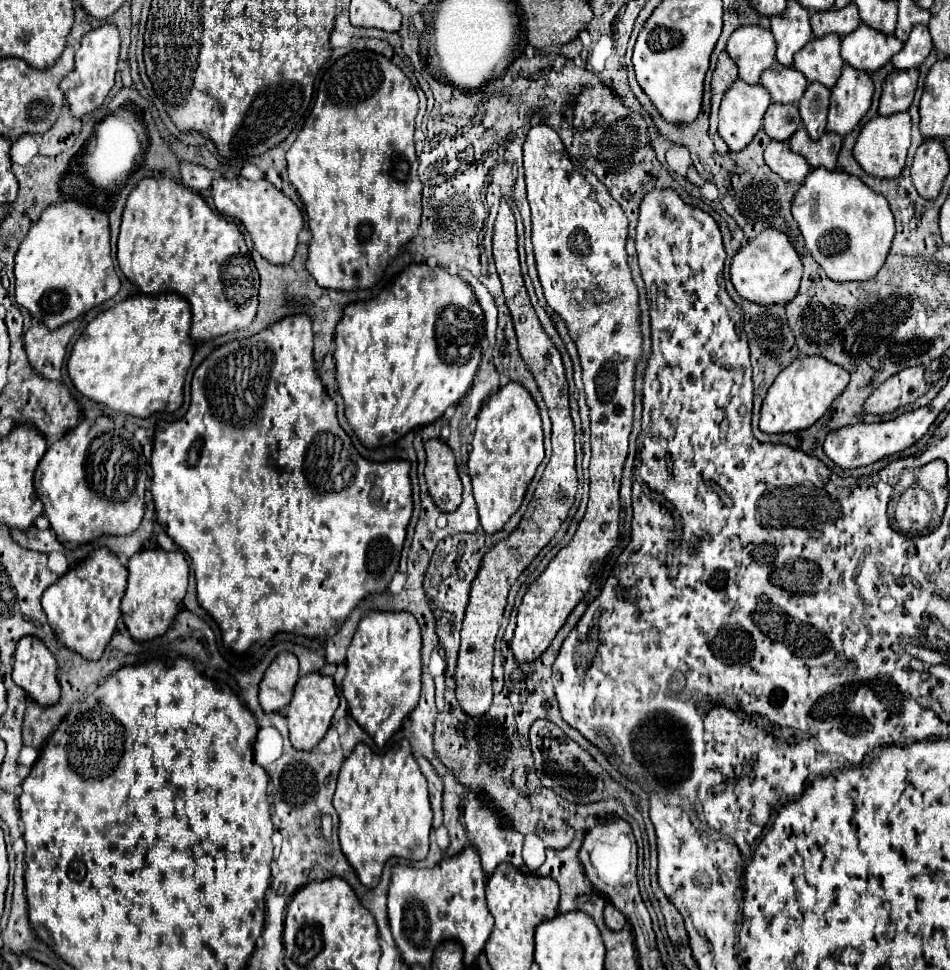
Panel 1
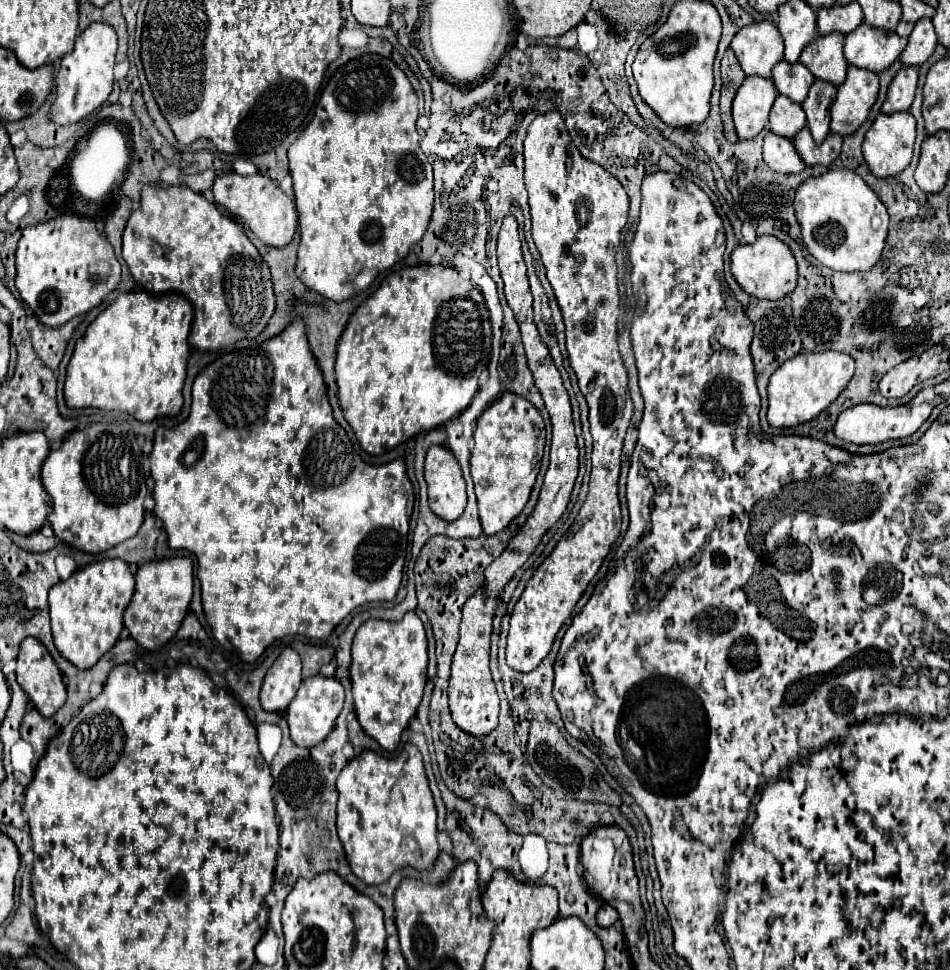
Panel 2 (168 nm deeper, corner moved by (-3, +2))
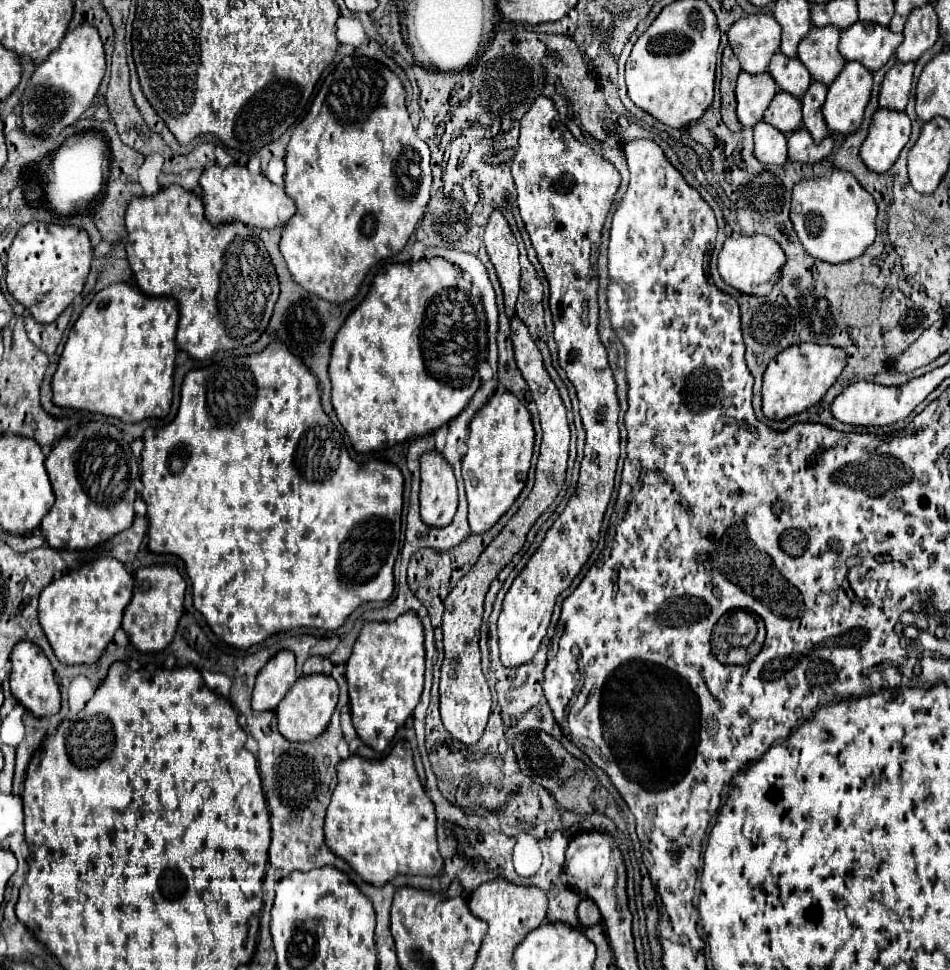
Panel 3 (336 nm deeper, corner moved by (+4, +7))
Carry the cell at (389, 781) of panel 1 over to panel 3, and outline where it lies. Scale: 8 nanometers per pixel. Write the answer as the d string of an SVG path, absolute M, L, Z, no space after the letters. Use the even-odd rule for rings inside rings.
M398 740L390 754L382 760L366 760L352 754L350 758L340 760L336 772L338 786L332 794L324 824L326 844L336 856L344 858L364 878L364 882L370 882L374 886L384 886L398 874L436 876L442 872L442 858L436 844L434 804L426 796L426 790L418 778L408 740Z

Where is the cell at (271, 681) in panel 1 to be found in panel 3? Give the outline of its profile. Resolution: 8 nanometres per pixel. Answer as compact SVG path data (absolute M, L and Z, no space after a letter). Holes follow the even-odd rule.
M280 650L272 656L266 666L258 672L254 694L252 694L252 708L254 710L274 710L284 694L296 682L296 658L290 650Z

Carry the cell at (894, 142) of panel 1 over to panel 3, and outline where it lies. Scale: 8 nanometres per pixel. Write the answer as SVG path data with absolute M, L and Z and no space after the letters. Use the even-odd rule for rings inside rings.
M878 108L872 116L868 136L860 148L864 164L872 172L886 172L910 140L910 118L906 112Z

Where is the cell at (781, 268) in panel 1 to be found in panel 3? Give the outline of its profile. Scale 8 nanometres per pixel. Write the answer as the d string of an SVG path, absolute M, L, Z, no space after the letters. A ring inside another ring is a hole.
M764 234L754 236L738 236L738 238L726 238L720 254L718 254L718 272L736 290L752 296L766 296L770 294L772 286L778 282L780 272L784 268L786 256L778 242Z

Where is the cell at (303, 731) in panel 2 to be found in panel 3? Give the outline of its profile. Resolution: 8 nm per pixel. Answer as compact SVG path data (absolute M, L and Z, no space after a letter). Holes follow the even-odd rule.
M310 674L300 676L296 684L288 690L288 694L282 698L282 702L276 708L278 718L278 730L280 734L290 742L308 742L314 740L324 732L324 728L330 722L330 716L338 702L338 684L332 676L326 674Z

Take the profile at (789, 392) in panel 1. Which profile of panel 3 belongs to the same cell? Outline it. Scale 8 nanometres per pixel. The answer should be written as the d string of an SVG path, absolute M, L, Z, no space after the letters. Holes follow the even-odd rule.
M794 344L780 352L764 372L762 386L762 412L766 418L784 420L788 416L800 414L822 400L828 388L838 380L846 368L846 352L836 346L820 344Z

